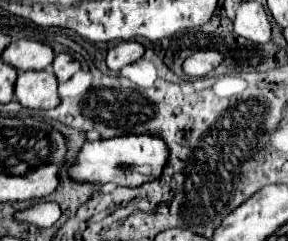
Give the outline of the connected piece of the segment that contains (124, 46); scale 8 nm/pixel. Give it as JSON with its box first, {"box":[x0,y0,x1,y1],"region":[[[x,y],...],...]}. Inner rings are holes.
{"box":[105,41,145,71],"region":[[[125,41],[107,51],[105,63],[111,71],[121,71],[125,65],[131,65],[137,59],[141,59],[143,53],[145,53],[145,49],[137,41]]]}

